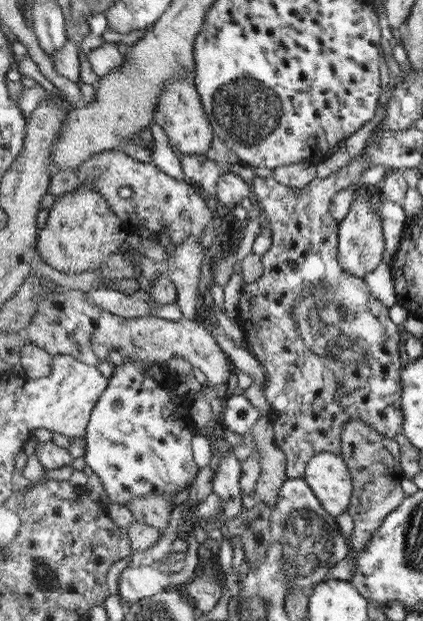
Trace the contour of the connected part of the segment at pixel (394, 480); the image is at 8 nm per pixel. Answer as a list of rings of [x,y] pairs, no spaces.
[[[352,418],[342,432],[342,454],[352,475],[354,490],[349,516],[353,518],[353,530],[349,541],[354,551],[364,549],[372,534],[384,524],[384,518],[403,504],[401,481],[405,478],[399,463],[399,445],[371,428],[367,422]]]

